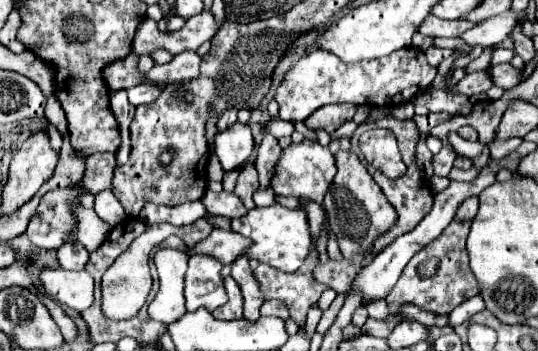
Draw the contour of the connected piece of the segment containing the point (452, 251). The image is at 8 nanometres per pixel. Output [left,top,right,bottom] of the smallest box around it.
[386,221,478,313]

